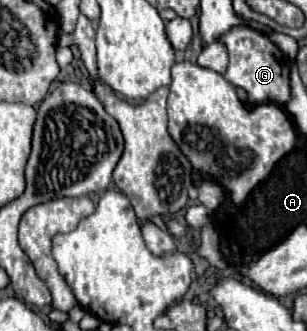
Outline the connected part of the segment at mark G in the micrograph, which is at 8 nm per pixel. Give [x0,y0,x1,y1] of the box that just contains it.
[220,26,290,106]

